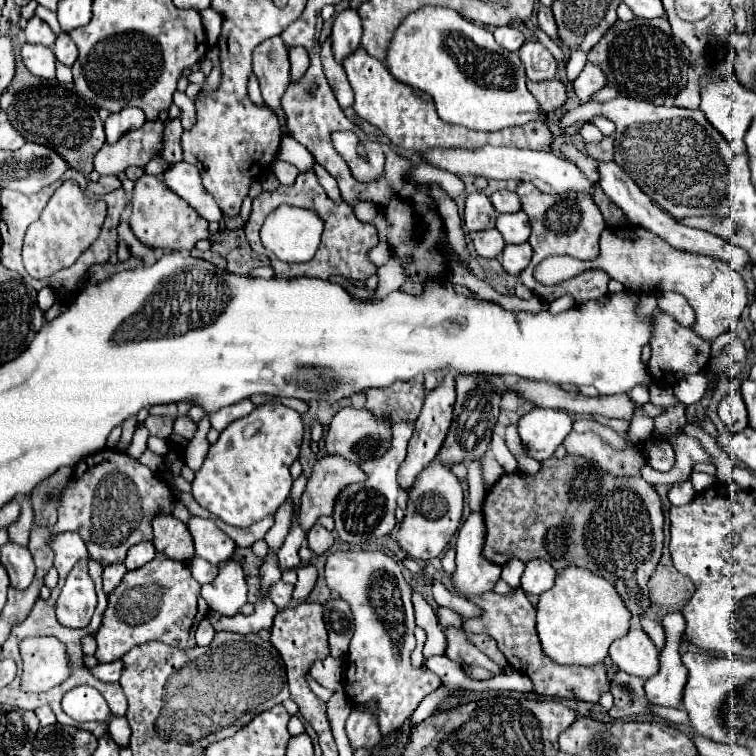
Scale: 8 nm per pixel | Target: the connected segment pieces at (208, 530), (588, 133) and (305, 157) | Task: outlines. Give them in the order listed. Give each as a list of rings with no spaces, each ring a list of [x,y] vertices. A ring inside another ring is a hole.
[[[193,516],[187,526],[195,542],[195,554],[199,558],[213,564],[233,558],[233,552],[237,548],[235,542],[225,532],[221,532],[211,520]]]
[[[590,121],[582,122],[580,135],[586,143],[597,143],[604,137],[600,130]]]
[[[285,136],[285,138],[281,140],[281,146],[279,146],[279,152],[277,152],[277,158],[295,164],[295,166],[299,168],[299,172],[313,170],[313,164],[315,164],[313,154],[311,154],[305,146],[301,146],[297,140],[293,140],[291,136]]]

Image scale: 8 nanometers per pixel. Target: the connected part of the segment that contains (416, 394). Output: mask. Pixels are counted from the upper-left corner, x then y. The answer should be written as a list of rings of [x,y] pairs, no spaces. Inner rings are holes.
[[[423,376],[415,378],[413,382],[395,382],[389,388],[367,390],[365,396],[367,396],[365,408],[377,412],[379,406],[385,406],[385,412],[389,412],[393,422],[417,420],[425,398]]]

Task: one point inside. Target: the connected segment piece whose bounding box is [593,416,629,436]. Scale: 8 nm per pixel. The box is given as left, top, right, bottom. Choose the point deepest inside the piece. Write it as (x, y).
(620, 427)

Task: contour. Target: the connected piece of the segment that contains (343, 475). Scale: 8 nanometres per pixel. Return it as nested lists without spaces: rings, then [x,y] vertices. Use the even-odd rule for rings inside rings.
[[[327,454],[313,466],[303,492],[299,522],[309,530],[319,516],[331,516],[339,494],[353,482],[367,480],[367,474],[359,464],[345,460],[337,454]]]

